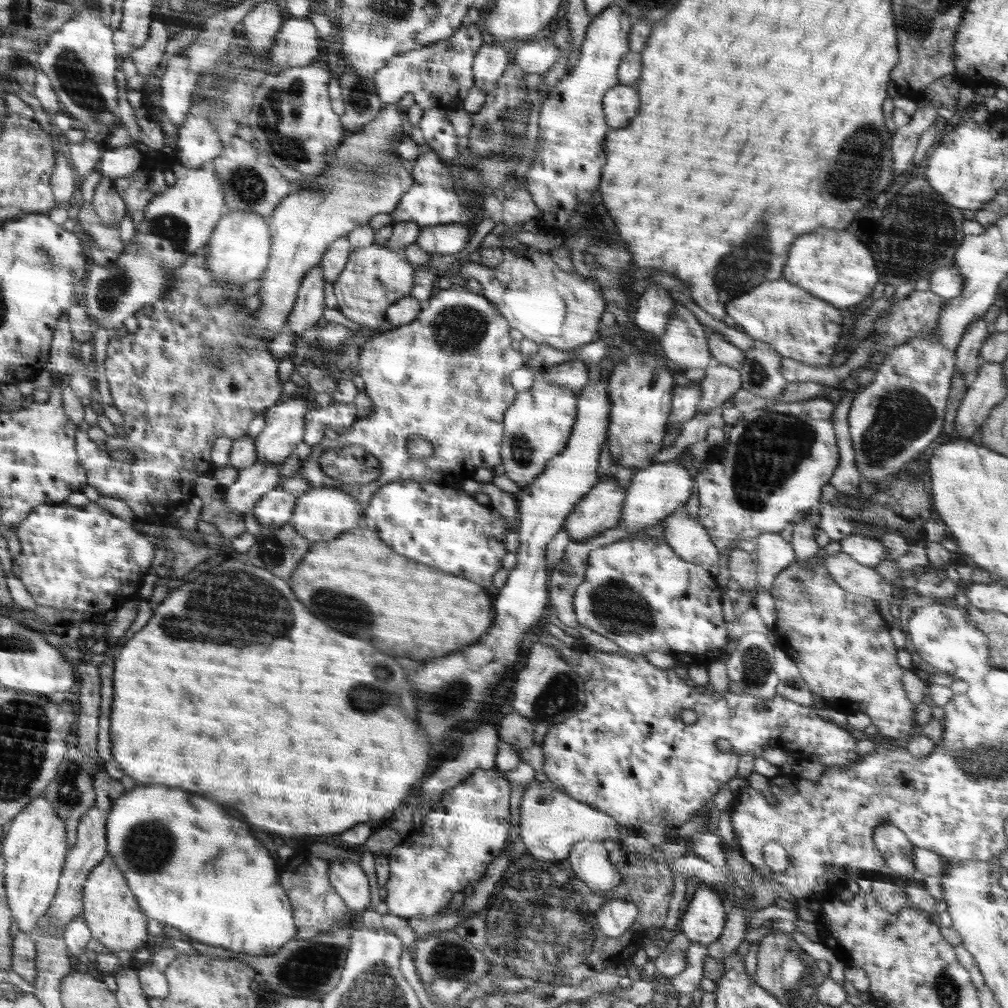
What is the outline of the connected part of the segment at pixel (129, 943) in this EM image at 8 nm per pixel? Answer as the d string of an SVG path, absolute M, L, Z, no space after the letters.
M111 856L92 869L84 885L83 919L90 929L91 938L99 940L112 953L128 950L135 952L143 947L148 938L149 918L138 906L138 901L127 885L122 871L115 865Z

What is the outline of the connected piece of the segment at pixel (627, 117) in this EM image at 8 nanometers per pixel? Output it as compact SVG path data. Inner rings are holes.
M626 84L613 86L604 94L603 111L610 130L628 126L628 122L636 116L638 100L635 87Z

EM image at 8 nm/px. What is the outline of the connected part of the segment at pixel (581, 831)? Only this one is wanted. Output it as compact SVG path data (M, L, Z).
M534 780L526 785L518 812L518 828L522 842L529 854L540 860L567 859L573 845L584 840L603 843L604 840L610 839L618 840L622 844L619 826L614 818L596 808L590 808L586 803L570 798L548 780Z

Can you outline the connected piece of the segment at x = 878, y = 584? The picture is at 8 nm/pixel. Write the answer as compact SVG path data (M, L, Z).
M842 551L836 555L828 555L823 565L840 588L858 595L870 597L872 600L891 600L892 585L882 578L876 570L858 564Z

